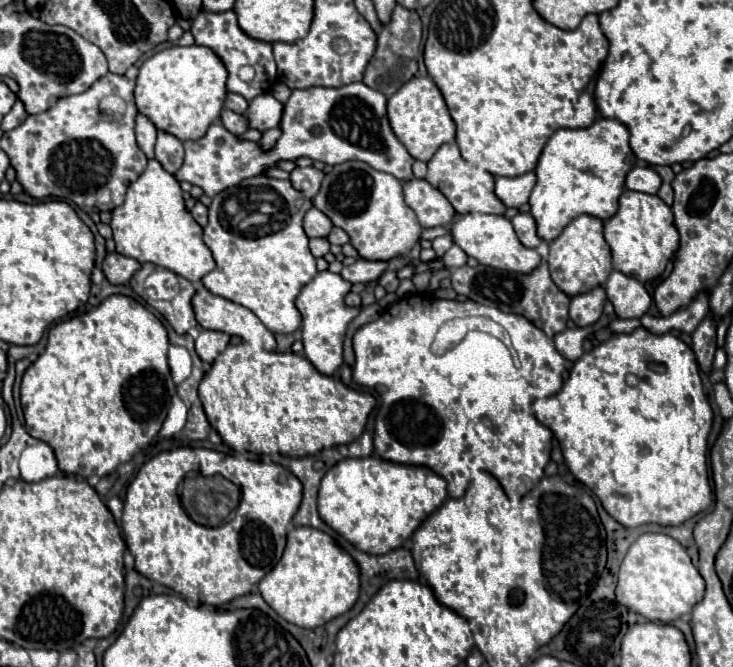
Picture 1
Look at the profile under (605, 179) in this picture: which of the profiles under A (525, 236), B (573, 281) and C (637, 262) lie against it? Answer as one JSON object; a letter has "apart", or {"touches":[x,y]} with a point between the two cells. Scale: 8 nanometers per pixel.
{"A":{"touches":[535,226]},"B":{"touches":[571,221]},"C":{"touches":[617,207]}}

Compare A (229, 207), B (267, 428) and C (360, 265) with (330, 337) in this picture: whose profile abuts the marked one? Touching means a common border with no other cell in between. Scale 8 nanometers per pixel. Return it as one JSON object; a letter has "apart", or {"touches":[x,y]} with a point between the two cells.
{"A":{"touches":[297,296]},"B":{"touches":[315,367]},"C":{"touches":[345,279]}}

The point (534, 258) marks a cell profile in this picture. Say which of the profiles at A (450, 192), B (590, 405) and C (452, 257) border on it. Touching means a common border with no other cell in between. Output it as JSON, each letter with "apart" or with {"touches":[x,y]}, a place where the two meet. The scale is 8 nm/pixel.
{"A":{"touches":[480,212]},"B":"apart","C":{"touches":[461,248]}}

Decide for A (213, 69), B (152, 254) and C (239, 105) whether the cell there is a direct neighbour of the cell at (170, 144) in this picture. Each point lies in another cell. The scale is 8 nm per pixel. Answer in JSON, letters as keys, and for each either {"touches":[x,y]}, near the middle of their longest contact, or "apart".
{"A":{"touches":[171,135]},"B":{"touches":[163,167]},"C":"apart"}

